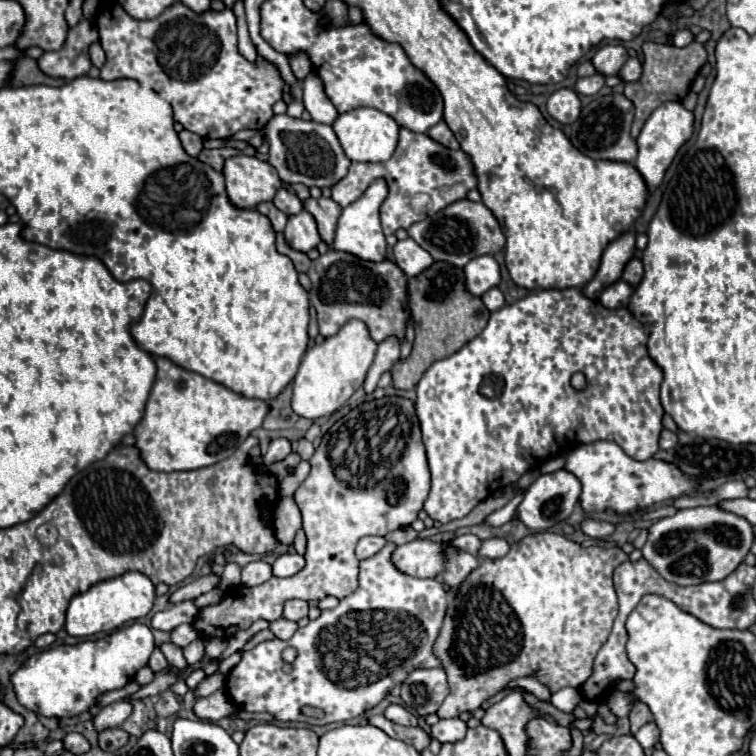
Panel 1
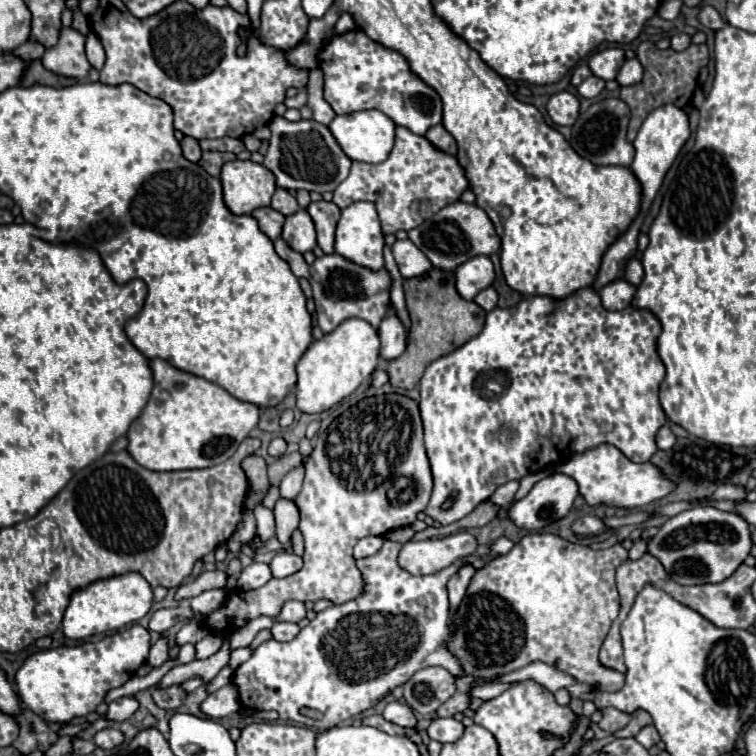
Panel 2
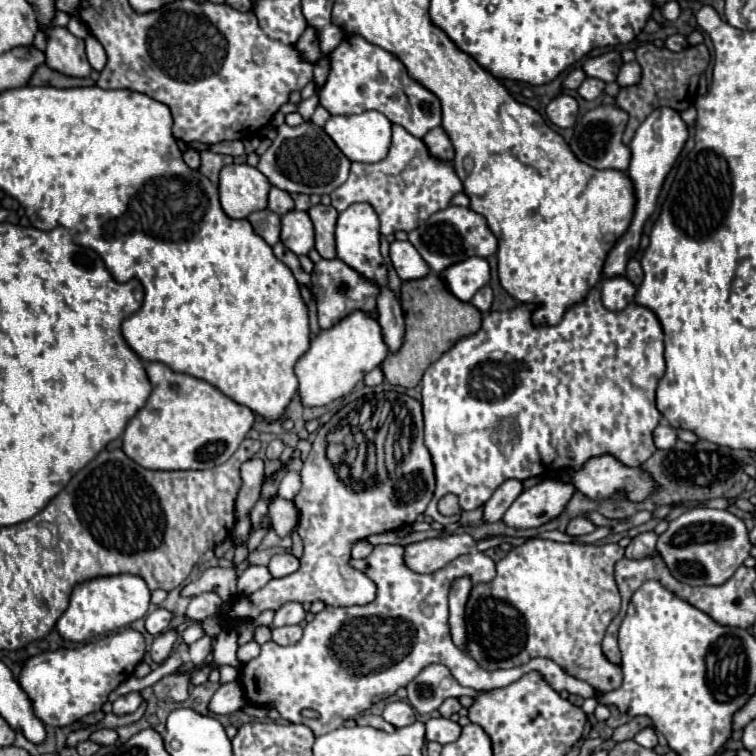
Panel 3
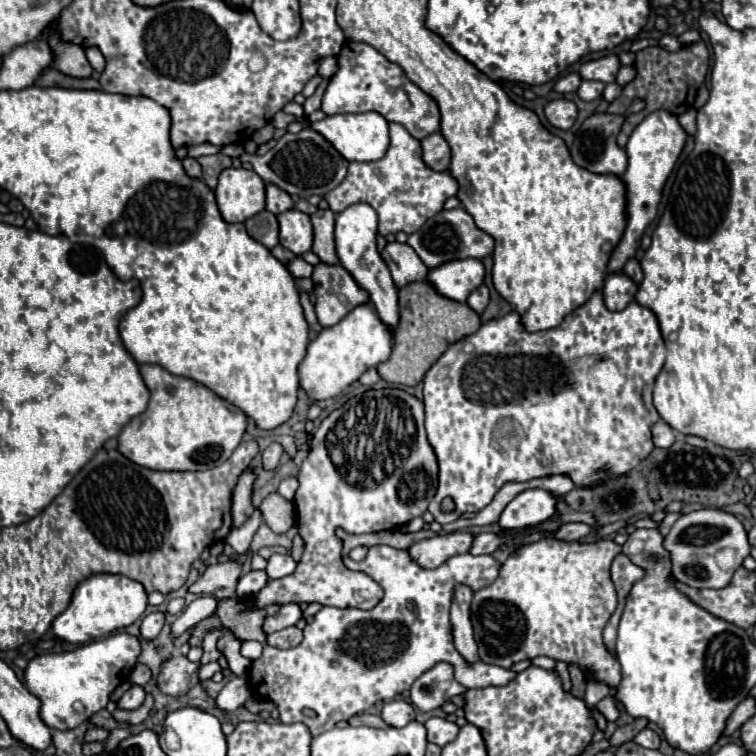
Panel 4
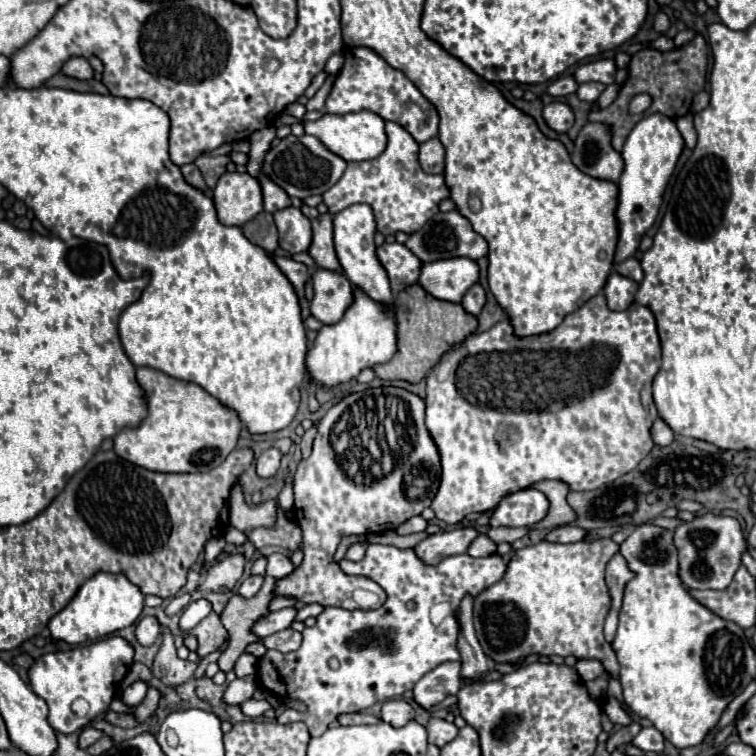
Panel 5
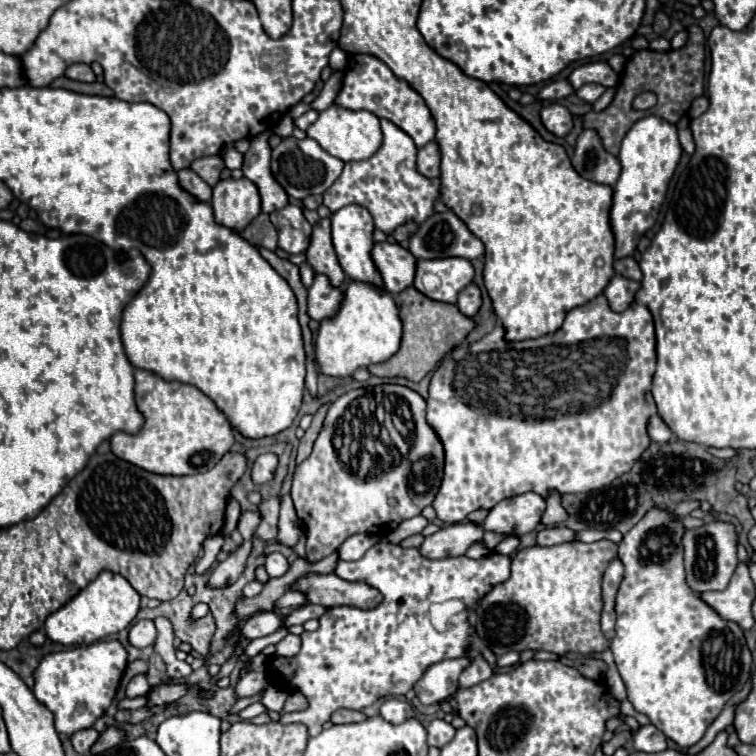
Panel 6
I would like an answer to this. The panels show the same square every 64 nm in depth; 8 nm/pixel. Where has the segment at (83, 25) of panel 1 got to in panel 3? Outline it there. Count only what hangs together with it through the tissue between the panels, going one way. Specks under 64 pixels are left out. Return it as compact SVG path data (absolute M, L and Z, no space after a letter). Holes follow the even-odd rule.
M54 28L46 46L46 66L66 76L88 78L92 68L86 60L84 40L68 32L68 28Z

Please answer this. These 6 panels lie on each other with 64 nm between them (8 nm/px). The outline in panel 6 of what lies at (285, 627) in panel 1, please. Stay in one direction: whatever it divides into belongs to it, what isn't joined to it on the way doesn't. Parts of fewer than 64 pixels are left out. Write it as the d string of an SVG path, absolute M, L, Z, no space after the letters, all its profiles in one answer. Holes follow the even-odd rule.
M286 634L278 644L276 644L276 654L280 656L296 656L300 652L300 636L296 634Z

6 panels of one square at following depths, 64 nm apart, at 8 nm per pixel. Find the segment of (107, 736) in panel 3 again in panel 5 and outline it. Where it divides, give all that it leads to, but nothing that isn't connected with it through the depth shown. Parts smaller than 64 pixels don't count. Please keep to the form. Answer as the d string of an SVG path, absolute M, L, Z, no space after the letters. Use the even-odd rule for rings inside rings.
M88 726L88 728L82 730L82 734L80 734L80 738L78 738L78 744L80 744L80 748L88 748L88 746L94 744L96 740L100 740L102 736L104 736L102 730L96 730L96 728Z

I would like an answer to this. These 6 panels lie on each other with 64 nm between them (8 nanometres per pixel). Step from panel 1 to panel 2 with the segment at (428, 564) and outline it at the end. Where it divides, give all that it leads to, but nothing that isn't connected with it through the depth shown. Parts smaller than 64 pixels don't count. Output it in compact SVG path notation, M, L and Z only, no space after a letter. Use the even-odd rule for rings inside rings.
M458 532L424 542L406 542L400 548L398 564L410 574L428 576L454 564L458 558L474 554L476 548L478 542L470 532Z

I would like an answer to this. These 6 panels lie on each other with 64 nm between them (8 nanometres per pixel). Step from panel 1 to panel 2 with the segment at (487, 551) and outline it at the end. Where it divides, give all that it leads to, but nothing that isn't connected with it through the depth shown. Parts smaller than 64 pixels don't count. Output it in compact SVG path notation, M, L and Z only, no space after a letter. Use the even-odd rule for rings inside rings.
M498 538L498 540L494 540L494 542L490 544L490 554L492 554L492 556L508 554L512 546L514 546L514 544L512 544L508 538Z

